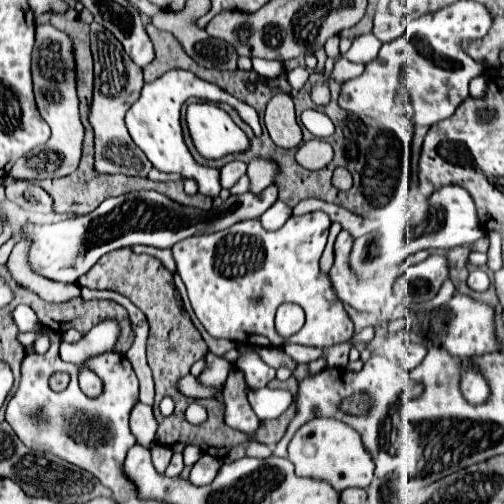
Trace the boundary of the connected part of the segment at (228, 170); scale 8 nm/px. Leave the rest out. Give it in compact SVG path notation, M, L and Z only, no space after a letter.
M234 160L234 162L228 162L226 166L222 166L222 170L220 170L220 178L222 178L222 188L232 188L238 180L240 180L240 176L244 176L246 174L246 164L244 162L238 162L238 160Z

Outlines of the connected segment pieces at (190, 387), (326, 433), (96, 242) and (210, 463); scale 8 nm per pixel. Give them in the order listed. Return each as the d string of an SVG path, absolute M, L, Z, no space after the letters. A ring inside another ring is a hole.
M186 376L186 378L182 378L180 392L184 392L186 396L194 396L194 398L208 398L208 396L218 394L220 390L218 388L212 388L212 386L200 384L196 376Z
M330 418L310 420L308 424L304 424L294 434L288 446L288 460L296 466L298 476L326 480L338 492L352 488L352 486L366 488L374 476L374 462L370 454L364 450L358 432L348 428L344 422L330 420Z
M272 184L260 194L234 194L220 208L212 208L206 212L192 206L182 206L156 190L140 190L128 192L126 196L122 194L116 198L108 198L86 216L76 216L72 220L50 226L28 226L24 228L20 238L30 238L34 242L30 248L30 262L38 274L60 282L76 282L104 256L104 252L136 244L172 248L178 240L184 240L192 234L210 234L242 220L260 218L276 200L278 188L276 184Z
M202 454L200 460L194 464L194 468L192 468L192 472L190 472L190 482L192 482L194 486L212 484L212 480L216 478L216 472L220 472L220 468L222 468L222 460L220 460L220 458Z

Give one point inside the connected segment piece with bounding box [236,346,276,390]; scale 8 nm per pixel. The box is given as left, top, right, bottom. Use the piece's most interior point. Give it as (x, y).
(258, 373)

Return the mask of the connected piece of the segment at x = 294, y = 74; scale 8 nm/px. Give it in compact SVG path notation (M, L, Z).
M294 68L288 72L288 84L294 88L294 90L300 90L306 86L308 82L308 70L306 68Z

